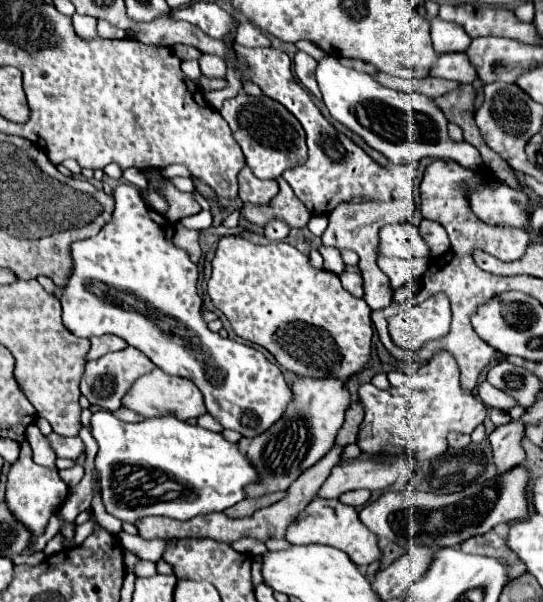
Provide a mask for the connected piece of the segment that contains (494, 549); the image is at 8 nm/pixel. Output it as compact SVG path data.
M493 529L485 535L471 537L471 539L463 541L459 545L459 549L463 553L469 553L469 555L485 555L485 557L493 557L493 559L501 561L509 569L507 581L515 581L517 577L521 577L527 571L525 565L521 563L521 559L505 545L505 541Z

